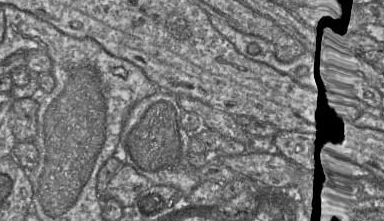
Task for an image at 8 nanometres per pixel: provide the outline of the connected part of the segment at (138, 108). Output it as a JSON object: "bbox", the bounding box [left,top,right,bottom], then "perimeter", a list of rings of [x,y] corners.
{"bbox":[119,90,202,197],"perimeter":[[[158,90],[133,106],[125,120],[119,143],[124,146],[127,165],[153,185],[173,186],[187,197],[202,181],[189,162],[192,135],[181,125],[183,113],[177,96]]]}

